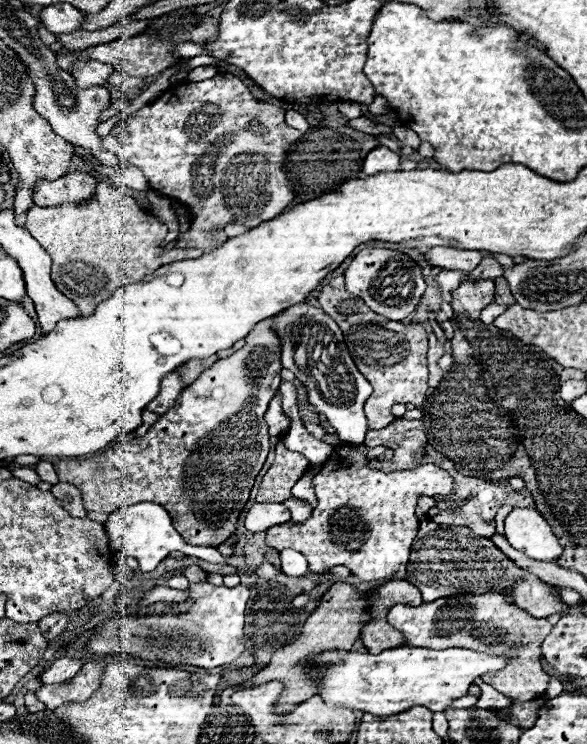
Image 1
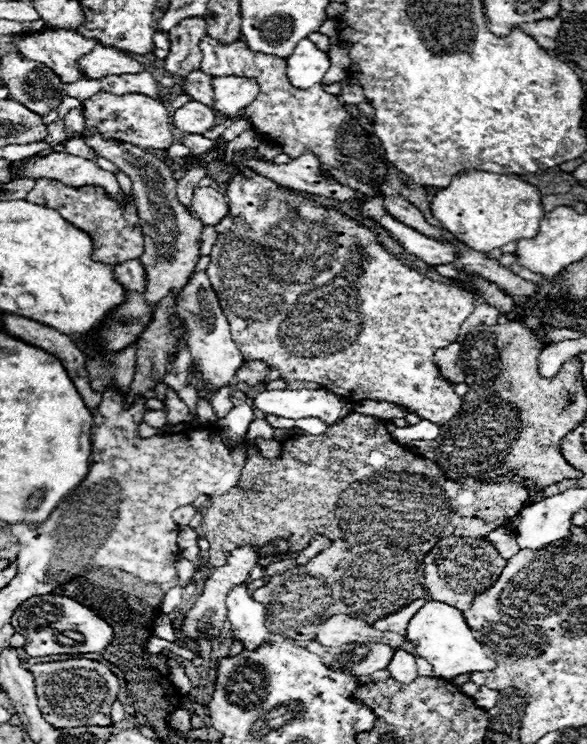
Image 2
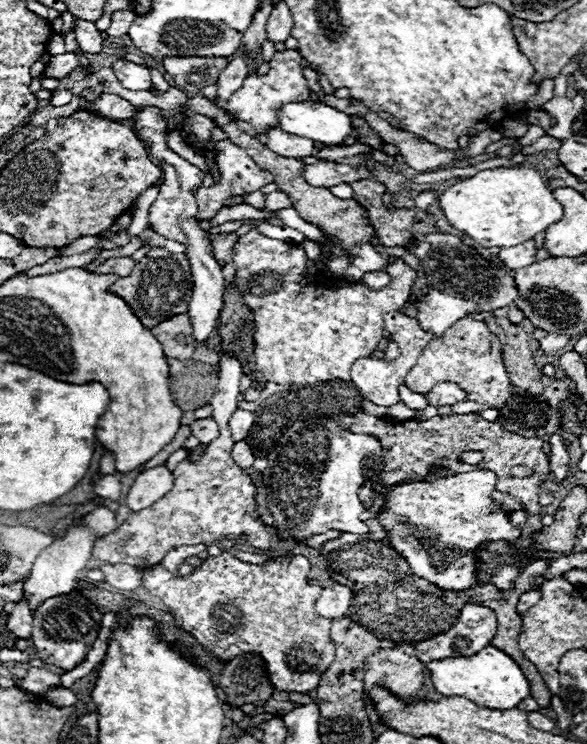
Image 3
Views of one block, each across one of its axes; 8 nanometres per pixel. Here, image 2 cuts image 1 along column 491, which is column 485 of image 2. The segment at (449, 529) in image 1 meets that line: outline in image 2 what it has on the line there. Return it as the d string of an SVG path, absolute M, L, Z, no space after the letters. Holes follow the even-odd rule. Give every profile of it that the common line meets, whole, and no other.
M448 536L440 540L426 556L424 556L424 588L432 600L440 600L448 606L456 606L458 610L468 610L472 606L472 598L492 588L500 572L504 570L506 560L498 554L498 550L482 540L482 538L464 538L464 536Z

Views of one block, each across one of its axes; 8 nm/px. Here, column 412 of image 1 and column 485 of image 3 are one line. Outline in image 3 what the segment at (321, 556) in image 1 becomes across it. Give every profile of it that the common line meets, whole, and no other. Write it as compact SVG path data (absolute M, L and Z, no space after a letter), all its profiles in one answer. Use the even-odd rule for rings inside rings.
M492 470L436 478L432 482L408 482L386 492L386 508L378 512L382 526L390 530L390 542L410 564L412 572L442 590L468 590L474 582L474 552L480 542L516 542L520 530L512 528L508 514L500 512L490 494L496 486Z

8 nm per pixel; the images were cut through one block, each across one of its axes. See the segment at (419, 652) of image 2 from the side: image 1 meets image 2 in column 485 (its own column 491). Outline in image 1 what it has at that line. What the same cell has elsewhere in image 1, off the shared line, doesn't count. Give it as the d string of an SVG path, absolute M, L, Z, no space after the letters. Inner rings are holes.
M390 648L380 654L356 652L324 652L314 658L316 666L324 670L320 696L330 706L346 706L350 710L370 712L374 716L392 716L412 706L426 706L432 712L444 712L450 704L468 694L474 678L502 670L512 658L506 654L486 654L468 648Z

